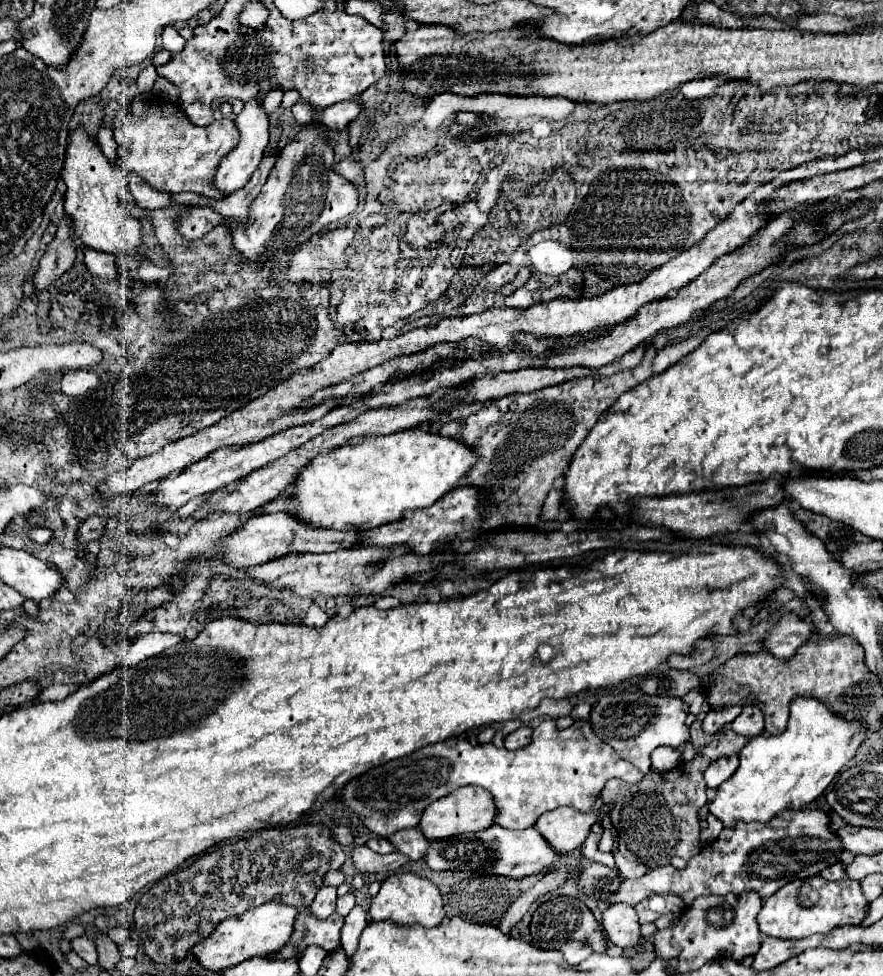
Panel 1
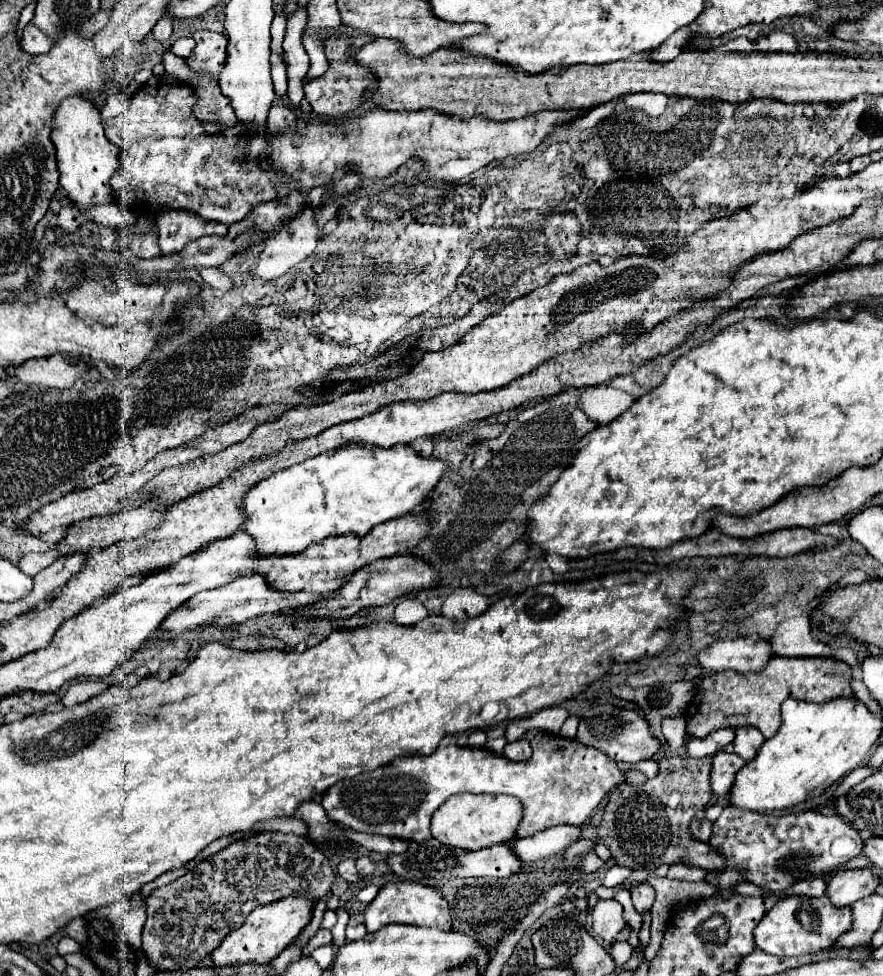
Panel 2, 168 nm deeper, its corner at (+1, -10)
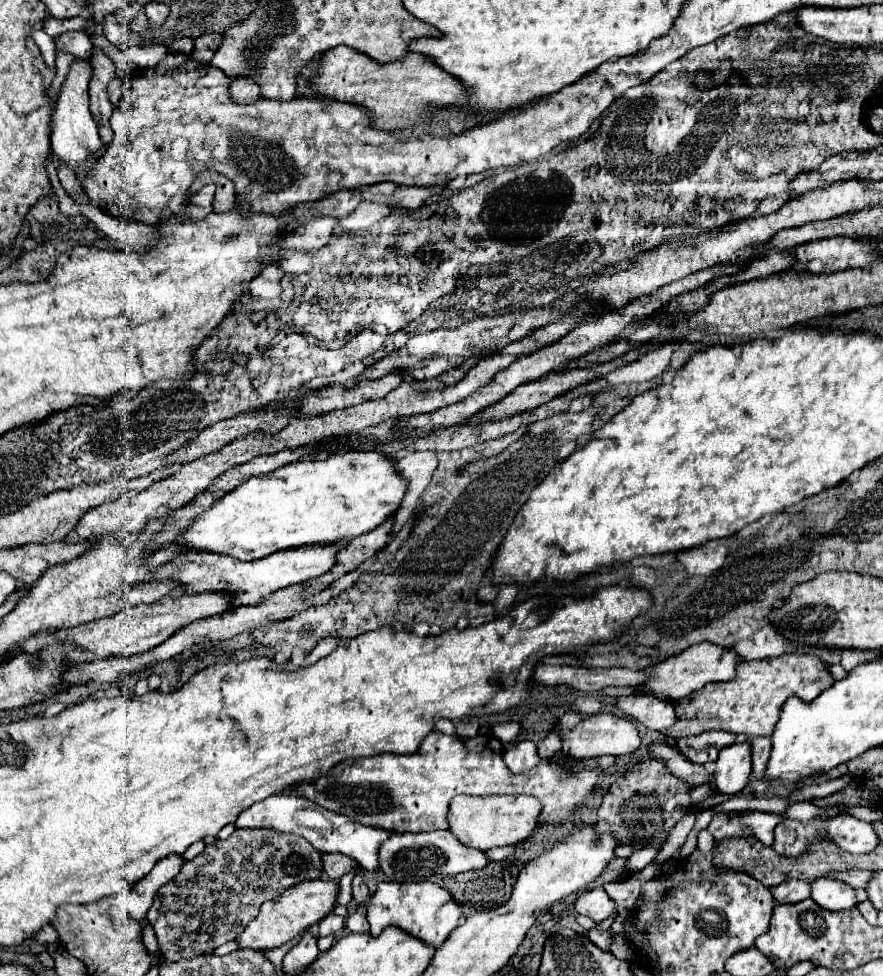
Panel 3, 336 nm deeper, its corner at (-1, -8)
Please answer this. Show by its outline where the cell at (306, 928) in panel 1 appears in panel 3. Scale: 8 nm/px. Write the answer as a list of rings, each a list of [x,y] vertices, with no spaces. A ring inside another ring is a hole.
[[[329,914],[327,918],[323,918],[323,920],[319,922],[319,936],[335,934],[335,932],[339,932],[343,926],[345,926],[345,918],[343,918],[343,916]]]

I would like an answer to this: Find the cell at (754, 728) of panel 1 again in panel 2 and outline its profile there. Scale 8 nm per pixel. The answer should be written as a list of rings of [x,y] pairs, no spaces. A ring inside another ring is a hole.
[[[753,726],[735,728],[733,748],[735,748],[735,754],[739,754],[743,760],[751,760],[763,742],[765,738],[761,736],[761,732],[757,732],[757,728]]]

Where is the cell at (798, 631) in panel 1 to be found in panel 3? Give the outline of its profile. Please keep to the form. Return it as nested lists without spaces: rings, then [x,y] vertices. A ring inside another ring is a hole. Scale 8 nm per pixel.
[[[701,642],[701,644],[695,644],[687,650],[683,650],[677,656],[671,656],[663,662],[649,666],[645,670],[645,672],[649,672],[649,678],[639,686],[639,692],[655,694],[657,698],[661,698],[665,702],[673,702],[673,700],[679,700],[683,696],[689,696],[695,690],[701,690],[709,682],[731,680],[735,676],[737,664],[739,664],[739,658],[731,650],[709,644],[709,642]]]

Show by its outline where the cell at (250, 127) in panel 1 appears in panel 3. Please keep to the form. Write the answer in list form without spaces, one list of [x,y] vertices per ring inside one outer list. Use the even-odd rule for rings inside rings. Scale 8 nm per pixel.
[[[237,78],[231,82],[231,98],[239,104],[249,104],[249,102],[255,102],[261,98],[261,92],[259,92],[259,86],[249,80],[249,78]]]

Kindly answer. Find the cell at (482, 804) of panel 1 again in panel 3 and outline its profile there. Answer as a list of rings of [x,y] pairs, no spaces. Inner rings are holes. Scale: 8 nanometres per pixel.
[[[455,796],[449,806],[451,832],[465,844],[477,850],[511,846],[525,842],[539,826],[541,802],[531,796]]]

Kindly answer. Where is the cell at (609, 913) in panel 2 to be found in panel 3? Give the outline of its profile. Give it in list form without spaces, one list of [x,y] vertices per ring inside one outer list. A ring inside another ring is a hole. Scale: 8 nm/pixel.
[[[593,888],[583,892],[577,902],[575,902],[575,912],[593,918],[595,922],[601,922],[605,918],[609,918],[611,914],[615,914],[615,902],[607,896],[607,892],[603,888]]]

